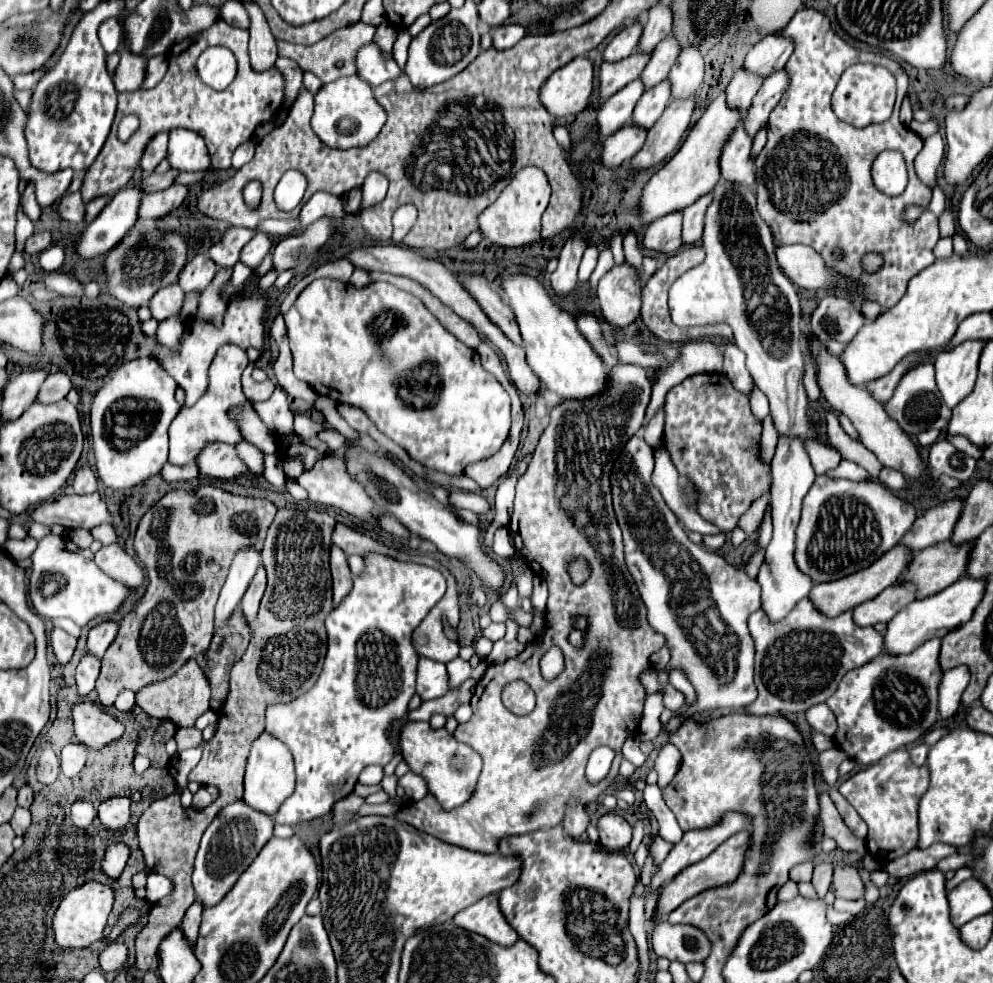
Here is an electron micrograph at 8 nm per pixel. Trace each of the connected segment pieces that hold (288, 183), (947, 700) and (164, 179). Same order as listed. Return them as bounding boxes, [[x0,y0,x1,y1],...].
[[274,170,306,212],[938,666,970,718],[138,168,178,194]]

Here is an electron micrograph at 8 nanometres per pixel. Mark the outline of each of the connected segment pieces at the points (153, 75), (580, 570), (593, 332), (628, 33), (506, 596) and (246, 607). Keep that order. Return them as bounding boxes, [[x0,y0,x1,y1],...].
[[142,56,166,90],[568,558,590,586],[576,312,618,368],[602,22,642,62],[500,582,520,610],[240,568,266,626]]

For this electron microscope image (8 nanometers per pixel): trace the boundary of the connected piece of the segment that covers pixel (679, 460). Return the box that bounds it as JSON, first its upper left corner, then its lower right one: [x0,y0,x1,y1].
[664,374,770,532]

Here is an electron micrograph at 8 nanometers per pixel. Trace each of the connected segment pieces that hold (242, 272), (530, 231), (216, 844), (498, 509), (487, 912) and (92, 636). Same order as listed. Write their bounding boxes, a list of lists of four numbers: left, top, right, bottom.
[[230,262,252,286],[478,166,550,248],[192,800,274,906],[484,464,528,548],[454,894,518,946],[86,622,118,658]]

